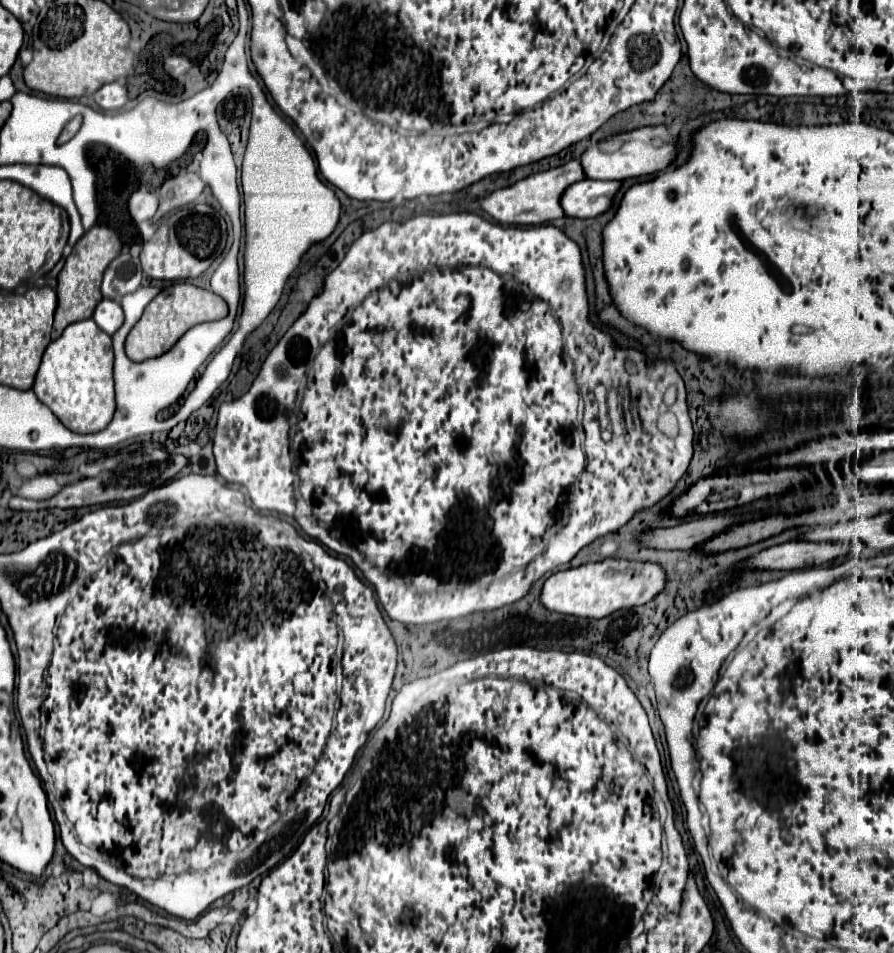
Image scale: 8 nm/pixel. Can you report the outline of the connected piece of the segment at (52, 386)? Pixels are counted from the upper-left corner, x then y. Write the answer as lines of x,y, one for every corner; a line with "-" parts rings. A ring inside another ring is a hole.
94,320
74,322
46,348
32,390
38,400
44,402
56,418
76,434
104,430
116,410
112,362
112,338
102,332

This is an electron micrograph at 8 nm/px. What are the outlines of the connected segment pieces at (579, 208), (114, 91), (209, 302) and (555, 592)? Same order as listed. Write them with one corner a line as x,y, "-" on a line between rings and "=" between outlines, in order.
584,178
576,182
574,186
566,188
566,192
560,198
560,204
566,216
596,218
598,214
610,208
612,198
618,192
618,188
620,188
620,182
=
110,82
104,84
96,94
94,100
100,108
104,110
118,110
128,102
128,94
126,94
126,86
122,86
120,82
=
188,282
172,284
172,286
164,288
146,306
142,318
130,330
130,334
126,338
126,356
134,362
142,362
146,358
156,358
156,356
164,354
166,350
170,350
188,328
192,328
200,322
220,320
226,314
228,314
228,306
218,294
204,290
204,288
198,288
194,284
188,284
=
606,558
604,562
588,562
548,576
540,592
540,602
552,612
582,618
604,618
616,610
646,604
664,588
664,582
666,574
658,564

